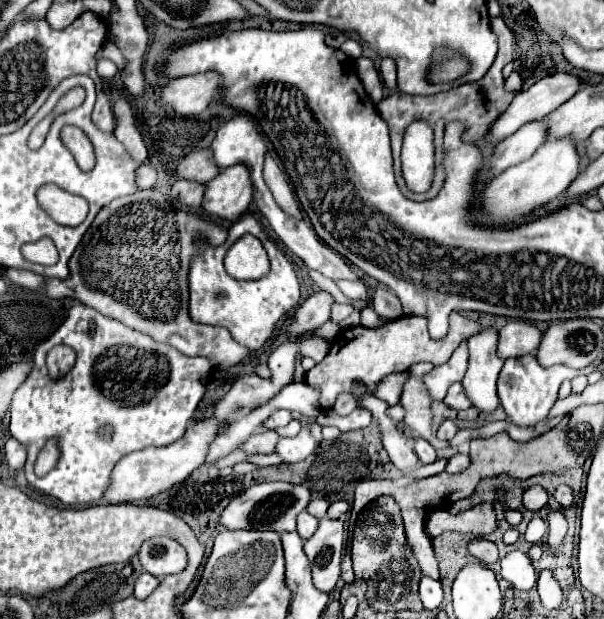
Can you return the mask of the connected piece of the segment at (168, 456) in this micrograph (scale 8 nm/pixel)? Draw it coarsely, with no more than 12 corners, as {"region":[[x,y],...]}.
{"region":[[207,418],[171,446],[115,464],[107,504],[147,500],[203,464],[223,424]]}

